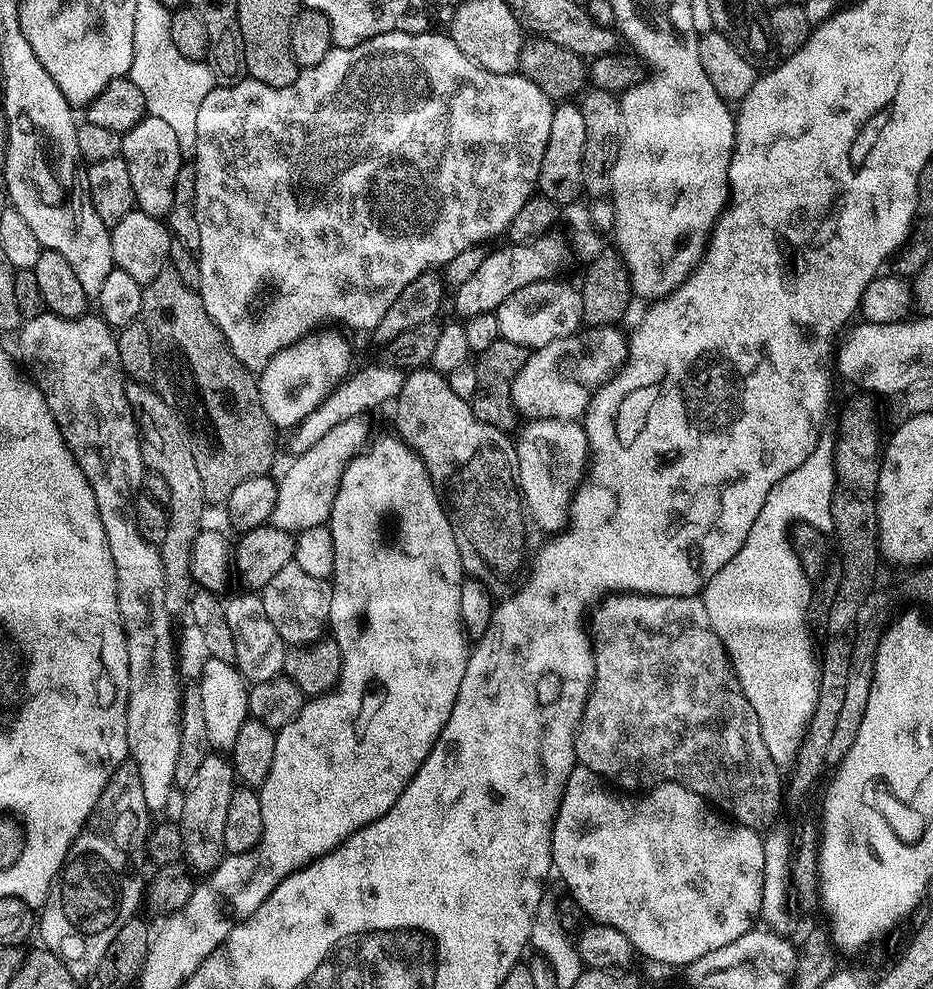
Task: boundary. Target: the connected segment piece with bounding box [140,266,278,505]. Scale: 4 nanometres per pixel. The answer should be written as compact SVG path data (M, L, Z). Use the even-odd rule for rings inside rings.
M166 267L158 278L143 285L142 310L140 320L150 334L156 359L155 390L176 413L184 419L190 429L194 462L198 462L198 474L202 474L204 499L209 505L223 505L234 494L234 490L246 478L267 476L273 470L272 458L276 452L277 429L272 427L266 410L262 410L262 398L257 377L243 364L239 364L236 355L229 351L216 324L206 314L197 289L186 286L178 278L178 270Z

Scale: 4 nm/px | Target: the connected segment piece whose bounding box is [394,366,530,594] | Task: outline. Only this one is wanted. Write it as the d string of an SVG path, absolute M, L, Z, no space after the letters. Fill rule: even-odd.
M431 366L411 369L405 375L402 390L394 401L395 408L395 431L424 459L434 486L440 493L440 499L444 502L444 510L454 530L465 573L483 584L489 593L511 593L517 587L516 579L524 568L524 555L528 552L528 528L530 529L516 474L518 458L513 437L508 437L511 435L507 431L479 420L472 412L471 403L454 394L447 375Z

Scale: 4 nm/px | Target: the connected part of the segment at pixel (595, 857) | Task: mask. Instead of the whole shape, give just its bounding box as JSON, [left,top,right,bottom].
[552,766,765,966]

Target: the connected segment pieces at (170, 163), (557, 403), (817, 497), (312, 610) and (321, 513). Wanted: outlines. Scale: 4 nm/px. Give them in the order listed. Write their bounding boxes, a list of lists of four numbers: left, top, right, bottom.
[[120,115,186,217],[512,326,629,421],[702,434,836,770],[259,562,332,646],[271,416,369,534]]

